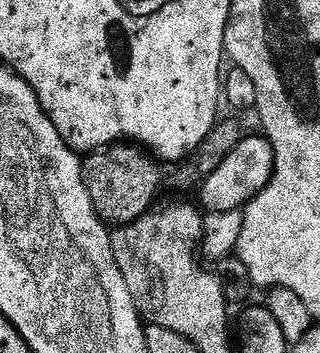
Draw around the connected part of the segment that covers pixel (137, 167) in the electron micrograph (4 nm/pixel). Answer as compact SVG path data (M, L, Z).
M120 142L110 148L96 148L94 152L82 157L84 180L87 183L89 194L96 208L96 214L108 226L122 226L140 220L146 212L152 211L156 203L155 195L159 192L159 183L163 176L159 173L160 165L152 153L130 142Z

